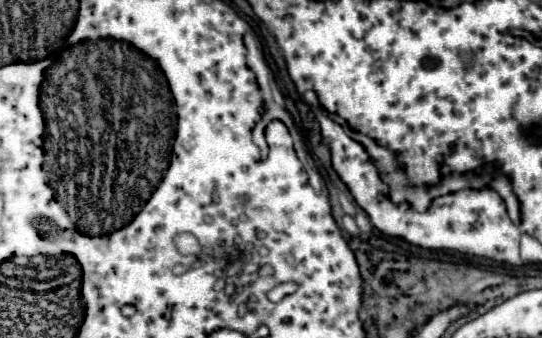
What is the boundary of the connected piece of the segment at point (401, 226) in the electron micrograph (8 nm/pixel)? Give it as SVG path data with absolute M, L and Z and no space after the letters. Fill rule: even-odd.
M331 147L331 163L337 175L341 177L341 181L349 187L357 205L361 205L367 211L373 225L381 233L389 237L405 239L423 249L449 249L449 251L461 251L475 257L493 259L499 263L521 265L517 227L511 223L503 205L503 199L495 191L463 189L457 193L437 197L433 203L425 205L425 213L417 213L415 209L397 209L397 205L387 197L389 195L387 185L379 179L375 165L371 163L369 155L365 155L365 149L363 149L363 161L337 161L335 147Z

